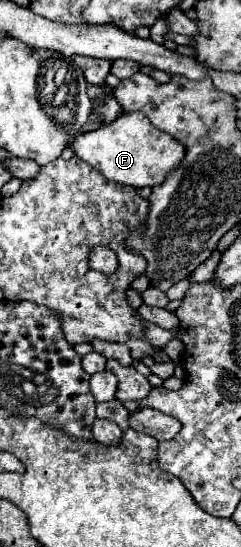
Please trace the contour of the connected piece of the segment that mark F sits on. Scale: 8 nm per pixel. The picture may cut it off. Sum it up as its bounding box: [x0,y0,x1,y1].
[73,112,185,188]

